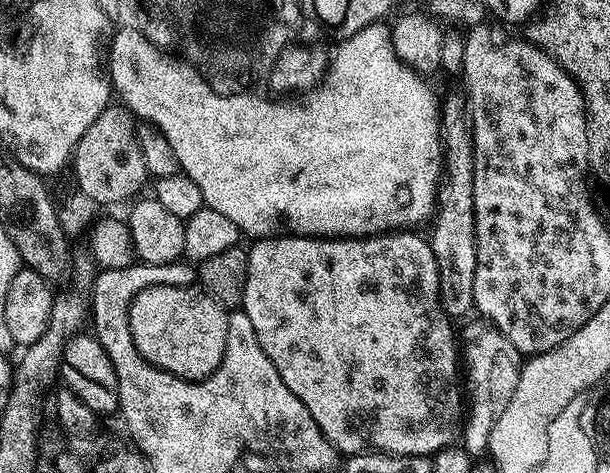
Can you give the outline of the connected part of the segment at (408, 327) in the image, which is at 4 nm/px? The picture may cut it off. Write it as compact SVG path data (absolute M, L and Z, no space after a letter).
M386 232L361 238L320 238L318 236L272 236L252 241L246 251L248 278L245 280L241 308L257 332L265 356L277 368L281 380L309 408L309 416L317 420L317 428L335 445L340 455L366 454L422 454L434 456L439 450L460 441L465 423L465 390L461 385L461 354L455 351L455 330L452 319L447 317L439 298L438 266L433 248L426 237L419 234Z

